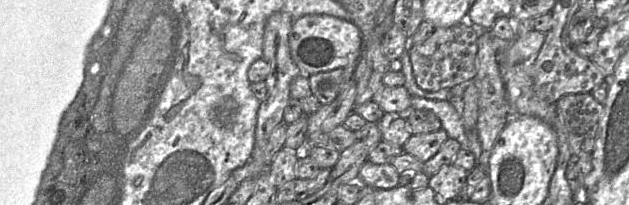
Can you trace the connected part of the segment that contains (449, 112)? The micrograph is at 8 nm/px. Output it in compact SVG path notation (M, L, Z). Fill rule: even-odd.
M413 96L411 106L415 109L433 111L440 119L442 128L447 132L448 137L456 139L462 146L468 147L469 136L464 127L463 118L449 100Z

